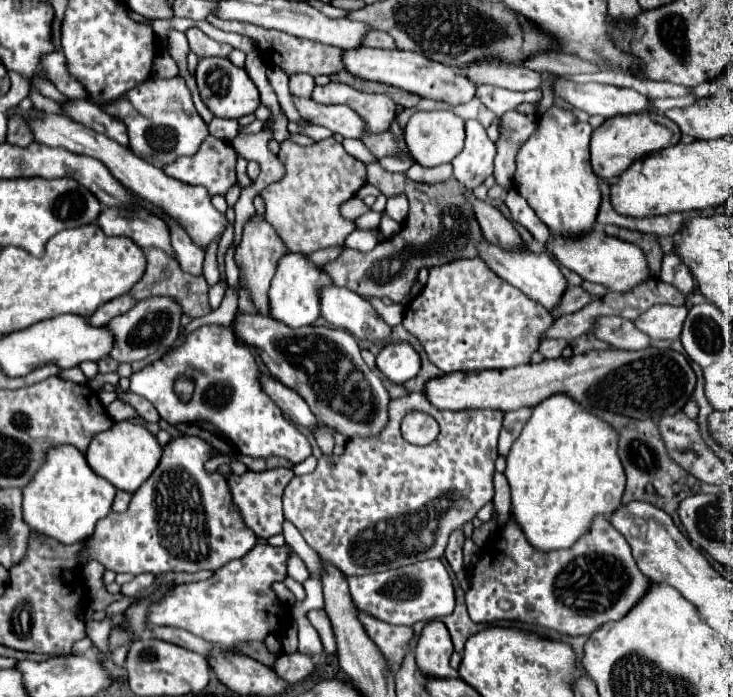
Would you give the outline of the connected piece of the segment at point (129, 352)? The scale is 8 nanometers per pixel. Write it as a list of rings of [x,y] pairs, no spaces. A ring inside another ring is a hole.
[[[146,298],[140,300],[132,310],[126,314],[120,314],[118,318],[112,318],[106,328],[114,334],[114,346],[110,350],[110,358],[116,362],[138,362],[146,356],[172,346],[176,336],[180,334],[180,306],[170,298]]]

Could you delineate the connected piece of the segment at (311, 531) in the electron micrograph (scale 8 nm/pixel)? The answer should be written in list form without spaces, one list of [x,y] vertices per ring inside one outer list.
[[[406,396],[400,400],[391,400],[388,406],[388,414],[390,414],[390,422],[382,428],[382,434],[374,436],[374,438],[352,438],[346,442],[344,454],[334,456],[322,456],[318,460],[318,466],[312,474],[306,476],[294,476],[290,480],[290,484],[284,490],[284,518],[290,520],[300,534],[304,536],[304,540],[308,542],[310,548],[314,548],[318,552],[318,556],[332,564],[334,568],[338,568],[342,574],[356,574],[356,576],[364,576],[364,574],[376,574],[382,570],[390,570],[390,568],[398,568],[398,566],[410,566],[414,562],[422,562],[422,560],[430,560],[430,558],[442,558],[446,544],[448,544],[448,536],[452,530],[462,528],[466,522],[470,522],[478,510],[492,500],[494,496],[494,486],[492,486],[492,476],[494,476],[494,462],[498,458],[498,434],[502,428],[502,418],[504,412],[500,410],[460,410],[460,412],[450,412],[450,410],[426,410],[430,412],[436,422],[440,424],[440,434],[438,438],[428,444],[428,446],[414,446],[410,442],[406,442],[402,438],[401,423],[404,414],[408,410],[414,408],[414,402],[406,402]]]

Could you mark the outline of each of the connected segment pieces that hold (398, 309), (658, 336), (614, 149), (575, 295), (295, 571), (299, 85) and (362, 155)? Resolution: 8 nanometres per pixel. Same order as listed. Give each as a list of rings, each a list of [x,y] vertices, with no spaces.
[[[372,298],[370,304],[374,306],[374,310],[382,316],[382,320],[388,324],[388,326],[396,326],[402,322],[402,316],[404,316],[404,308],[400,304],[390,304],[390,306],[384,306],[382,300],[378,298]]]
[[[658,304],[640,314],[634,320],[634,326],[648,334],[652,340],[674,340],[682,332],[684,318],[688,314],[686,306],[670,306],[670,304]]]
[[[638,112],[638,114],[622,114],[612,116],[606,120],[600,128],[594,130],[590,140],[590,154],[592,154],[592,168],[594,174],[606,180],[616,180],[634,160],[664,150],[668,146],[674,146],[680,142],[680,130],[670,118],[656,112]]]
[[[580,286],[568,288],[568,290],[562,294],[562,298],[558,300],[558,306],[556,306],[556,310],[552,312],[552,316],[558,318],[558,316],[574,314],[574,312],[582,310],[582,306],[586,306],[590,300],[592,300],[592,296],[590,296],[588,292],[584,292]]]
[[[294,554],[288,560],[288,576],[294,578],[294,580],[298,580],[298,582],[304,582],[310,576],[308,570],[306,570],[306,566],[304,566],[304,562],[298,558],[298,554]]]
[[[308,74],[290,76],[290,92],[296,98],[310,98],[314,90],[314,78]]]
[[[344,140],[344,148],[346,148],[346,152],[348,154],[352,154],[354,158],[358,158],[358,160],[362,160],[364,164],[366,162],[374,162],[376,158],[372,156],[372,154],[368,154],[366,150],[364,150],[364,146],[362,146],[362,142],[356,142],[356,140]]]

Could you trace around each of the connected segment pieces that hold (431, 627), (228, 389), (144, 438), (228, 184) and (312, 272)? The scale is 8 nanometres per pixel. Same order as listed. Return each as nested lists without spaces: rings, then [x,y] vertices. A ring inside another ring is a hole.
[[[432,620],[422,630],[416,646],[416,666],[424,678],[458,678],[450,668],[450,654],[454,652],[450,634],[440,620]]]
[[[200,326],[198,330],[194,330],[186,342],[166,354],[164,358],[148,364],[146,368],[142,368],[140,372],[134,372],[130,376],[130,390],[144,396],[146,400],[152,402],[152,406],[158,410],[160,418],[164,418],[166,422],[170,424],[176,424],[176,422],[196,422],[200,418],[212,422],[214,426],[218,426],[220,432],[224,432],[234,448],[240,452],[240,454],[248,454],[248,456],[254,456],[254,458],[268,458],[268,456],[282,456],[282,458],[288,458],[290,462],[298,464],[302,460],[306,460],[310,454],[312,454],[312,448],[310,448],[310,442],[308,438],[282,414],[282,410],[270,400],[270,396],[262,390],[262,386],[258,384],[258,364],[254,360],[254,356],[250,354],[250,350],[240,344],[236,338],[234,338],[234,332],[230,328],[224,328],[224,326]],[[180,374],[186,374],[194,380],[196,384],[196,390],[194,390],[194,396],[190,402],[182,402],[178,398],[178,394],[174,392],[174,380],[176,376]]]
[[[128,420],[114,422],[110,430],[94,436],[86,452],[86,460],[90,468],[98,476],[112,482],[118,490],[126,490],[126,492],[136,492],[154,472],[160,458],[162,458],[162,446],[158,444],[158,440],[144,426],[132,424]]]
[[[208,136],[194,156],[182,156],[164,174],[186,184],[202,184],[210,196],[226,194],[236,184],[236,152],[228,142]]]
[[[286,254],[282,256],[278,270],[272,278],[270,290],[268,290],[268,306],[270,306],[270,318],[290,326],[290,328],[300,328],[314,324],[320,316],[320,302],[318,302],[318,288],[328,286],[332,280],[316,268],[304,254]]]

